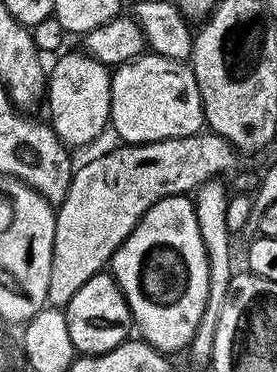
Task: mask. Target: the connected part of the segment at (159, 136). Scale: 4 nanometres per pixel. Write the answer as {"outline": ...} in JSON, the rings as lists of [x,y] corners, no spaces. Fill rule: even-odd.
{"outline":[[[143,52],[132,61],[123,62],[110,76],[109,125],[126,144],[187,138],[199,133],[204,119],[193,69],[153,52]]]}

